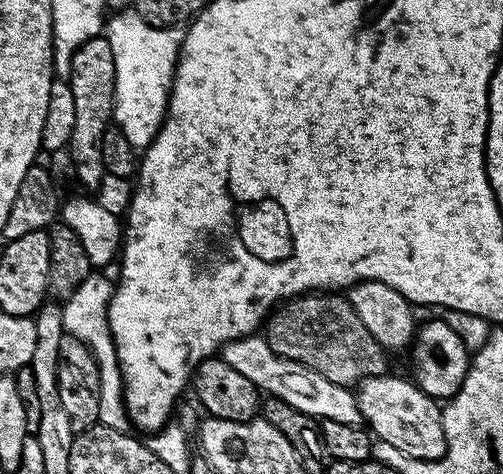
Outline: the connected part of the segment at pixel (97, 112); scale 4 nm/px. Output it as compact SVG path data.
M99 35L86 41L74 54L70 62L70 74L66 79L70 90L74 90L74 134L70 134L67 146L71 171L80 179L82 187L96 190L105 176L102 134L106 134L106 130L113 123L116 99L114 50L110 50L108 39Z

